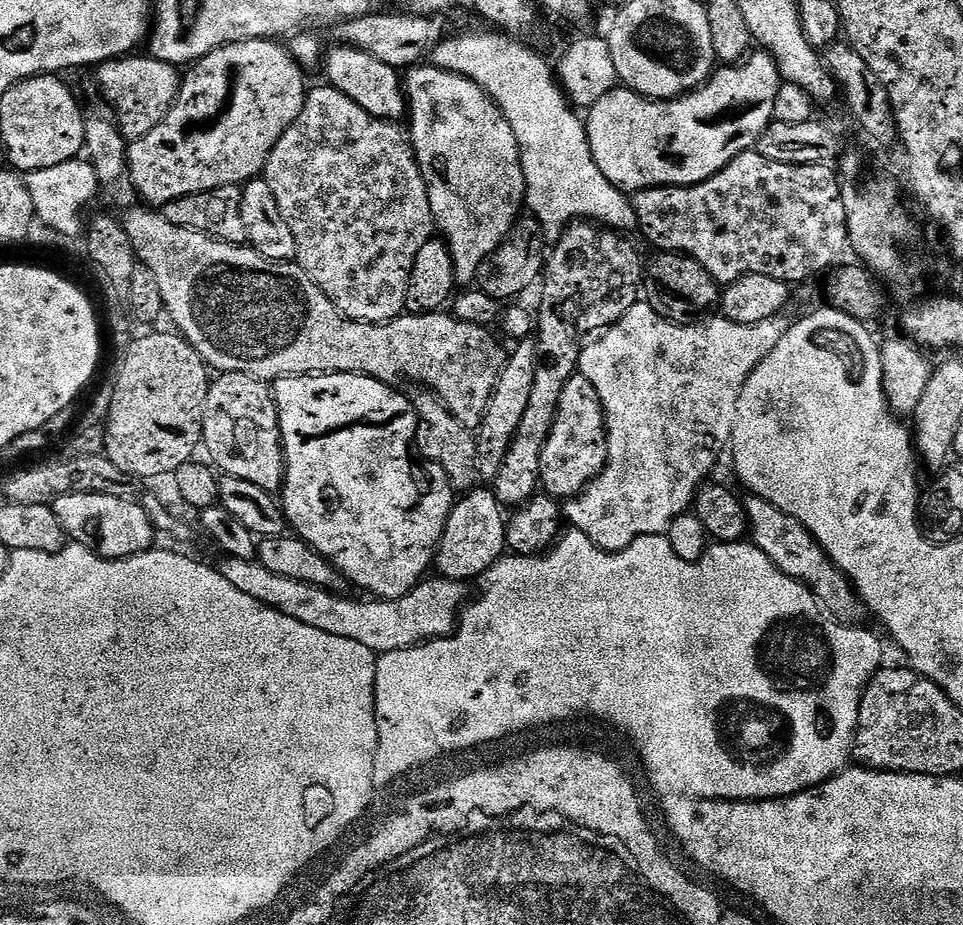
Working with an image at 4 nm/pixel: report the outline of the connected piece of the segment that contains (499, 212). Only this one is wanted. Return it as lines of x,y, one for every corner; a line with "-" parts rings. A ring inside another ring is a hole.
417,66
407,69
402,83
406,93
406,112
410,120
412,116
412,132
410,128
412,149
416,152
416,161
420,164
424,181
428,187
430,210
432,211
432,222
435,231
439,233
444,243
447,244
450,250
450,258
454,258
454,274
456,275
457,285
475,285
482,266
488,261
490,256
493,256
499,250
501,244
507,240
508,235
521,219
522,213
520,211
525,211
526,208
528,187
526,186
526,178
524,177
522,162
520,161
520,147
514,138
514,130
510,130
510,122
506,122
506,118
502,114
500,107
473,80
468,80
465,76
459,76
453,72
447,72
444,68
437,68
435,66

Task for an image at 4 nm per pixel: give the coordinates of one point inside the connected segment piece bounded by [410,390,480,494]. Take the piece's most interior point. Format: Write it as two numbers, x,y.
440,438

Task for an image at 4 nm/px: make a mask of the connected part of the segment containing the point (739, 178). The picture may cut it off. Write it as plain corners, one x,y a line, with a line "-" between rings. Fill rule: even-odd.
749,150
738,154
722,171
711,176
709,180
703,180
700,184
645,188
644,191
635,193
631,197
631,201
636,211
636,227
639,235
644,235
660,252
682,252
684,255
694,258
721,286
733,284
738,278
750,274
778,278
783,284
795,286
795,284
802,283
803,280
810,279
811,276
818,275
819,272
825,271
824,273
827,273
829,270
835,269
845,259
845,257
843,258
844,251
847,253
850,248
848,243
848,211
844,205
842,180
837,169
826,164
822,166
790,166
782,162
770,162
770,158
762,158
760,152

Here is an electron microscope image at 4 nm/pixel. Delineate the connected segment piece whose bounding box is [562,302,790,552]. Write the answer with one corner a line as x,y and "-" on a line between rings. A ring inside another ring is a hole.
638,302
617,324
604,329
595,338
589,339
581,347
578,372
579,375
586,377
590,386
594,386
594,390
598,390
598,398
604,407
604,423
608,429
608,459
604,462
604,469
592,480
592,483
580,495
571,497
563,505
562,512
567,523
569,520
572,523
569,525
575,531
586,534
590,542
594,542
605,552
620,552
638,538
667,533
672,523
693,507
696,492
700,489
700,485
711,477
708,475
715,470
720,451
723,448
725,451
729,447
742,386
746,386
750,374
764,361
766,354
770,354
770,350
774,350
774,346
782,342
790,327
790,320
786,317
787,315
781,314
757,324
735,324
723,318
708,318
699,324
675,324
662,318
647,302

